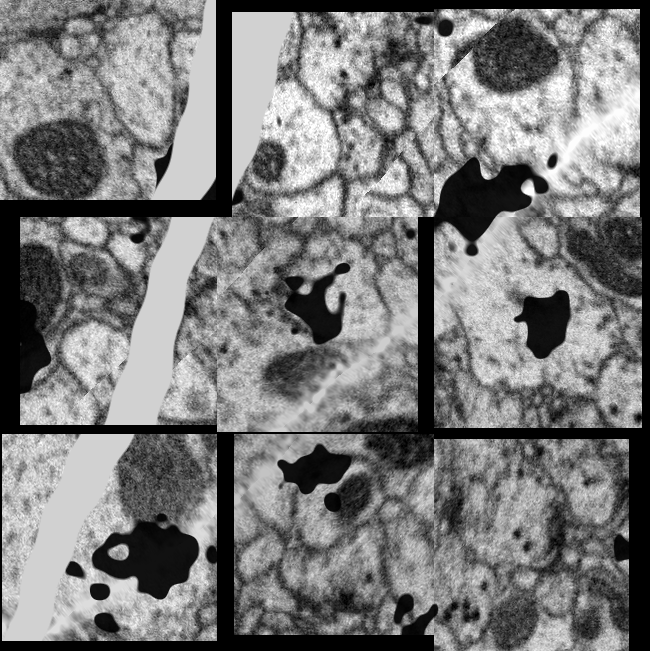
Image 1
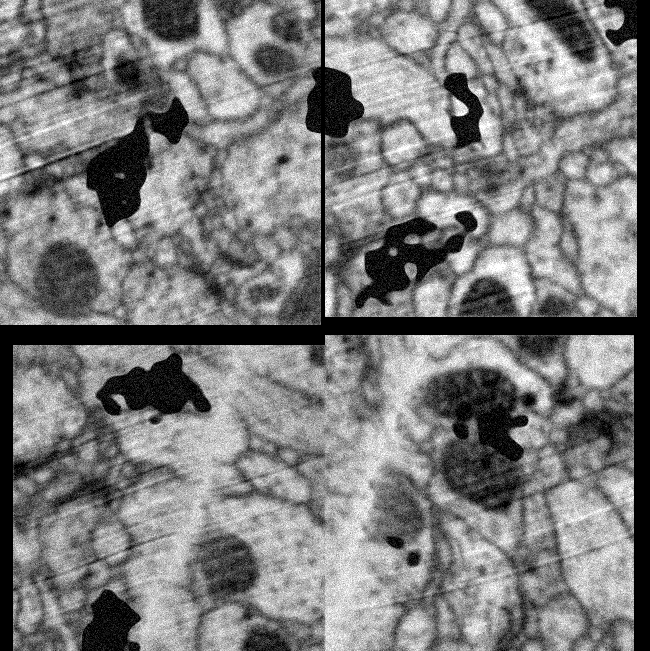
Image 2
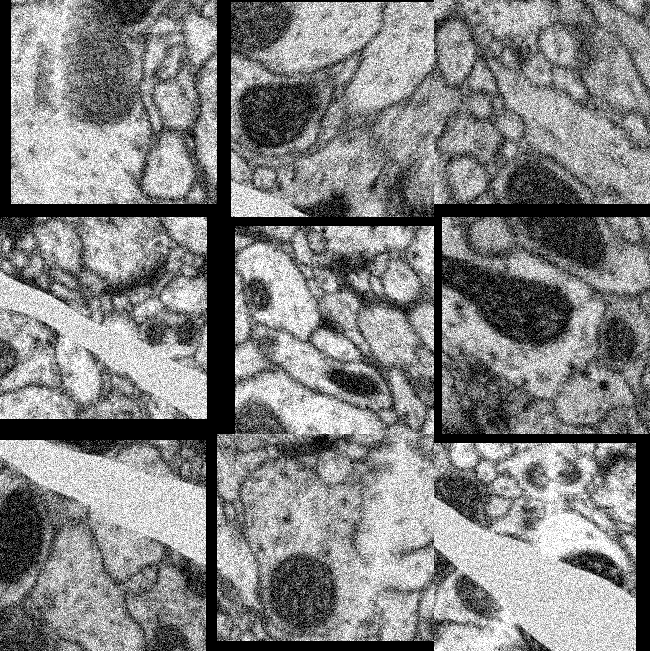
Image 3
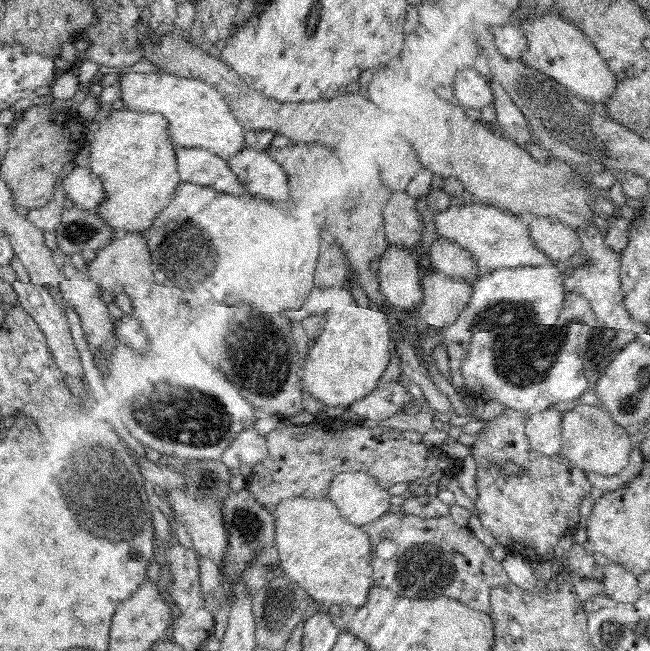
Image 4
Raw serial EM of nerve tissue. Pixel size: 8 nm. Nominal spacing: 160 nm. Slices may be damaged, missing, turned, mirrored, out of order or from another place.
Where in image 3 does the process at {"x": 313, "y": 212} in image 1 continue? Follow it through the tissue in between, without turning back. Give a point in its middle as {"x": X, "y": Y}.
{"x": 411, "y": 571}

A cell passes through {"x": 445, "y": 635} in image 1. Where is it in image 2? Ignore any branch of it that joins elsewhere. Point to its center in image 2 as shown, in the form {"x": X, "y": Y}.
{"x": 607, "y": 571}

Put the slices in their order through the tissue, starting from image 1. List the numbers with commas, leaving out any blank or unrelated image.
1, 3, 4, 2

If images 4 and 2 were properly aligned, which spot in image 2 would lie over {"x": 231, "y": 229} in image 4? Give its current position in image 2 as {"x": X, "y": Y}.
{"x": 276, "y": 538}

